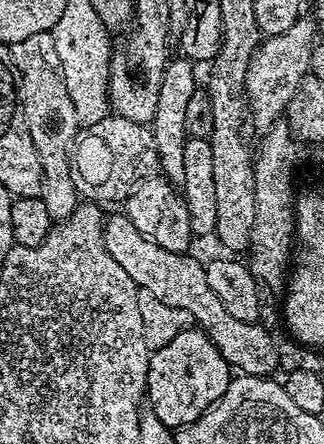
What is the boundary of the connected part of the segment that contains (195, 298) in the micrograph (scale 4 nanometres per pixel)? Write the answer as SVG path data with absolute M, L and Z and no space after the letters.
M109 213L104 220L104 243L106 252L122 264L122 269L130 275L130 280L141 290L158 296L162 304L170 304L170 308L182 308L190 312L193 323L203 330L204 335L218 348L218 352L228 361L229 367L241 375L255 374L268 376L272 369L278 366L276 343L273 335L268 333L260 324L234 320L226 308L210 292L210 284L206 280L205 263L191 258L191 253L166 252L166 248L158 248L154 240L144 234L139 234L130 224L127 214Z

